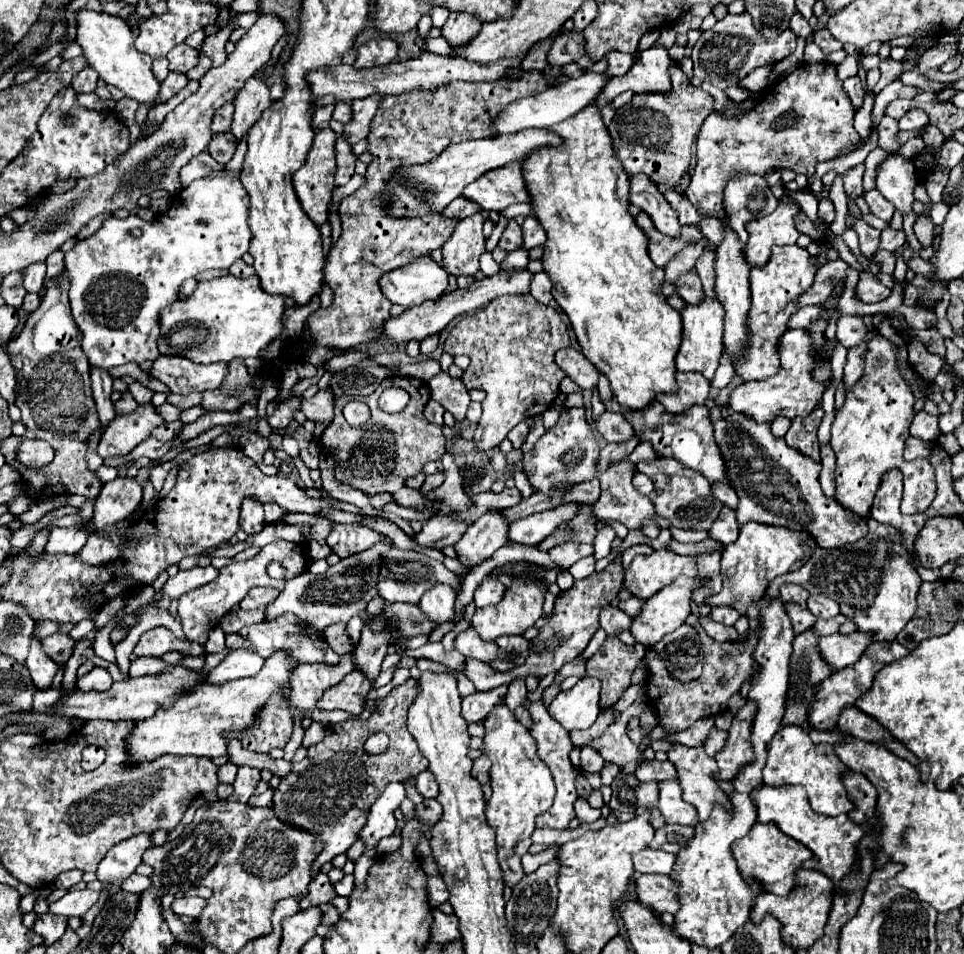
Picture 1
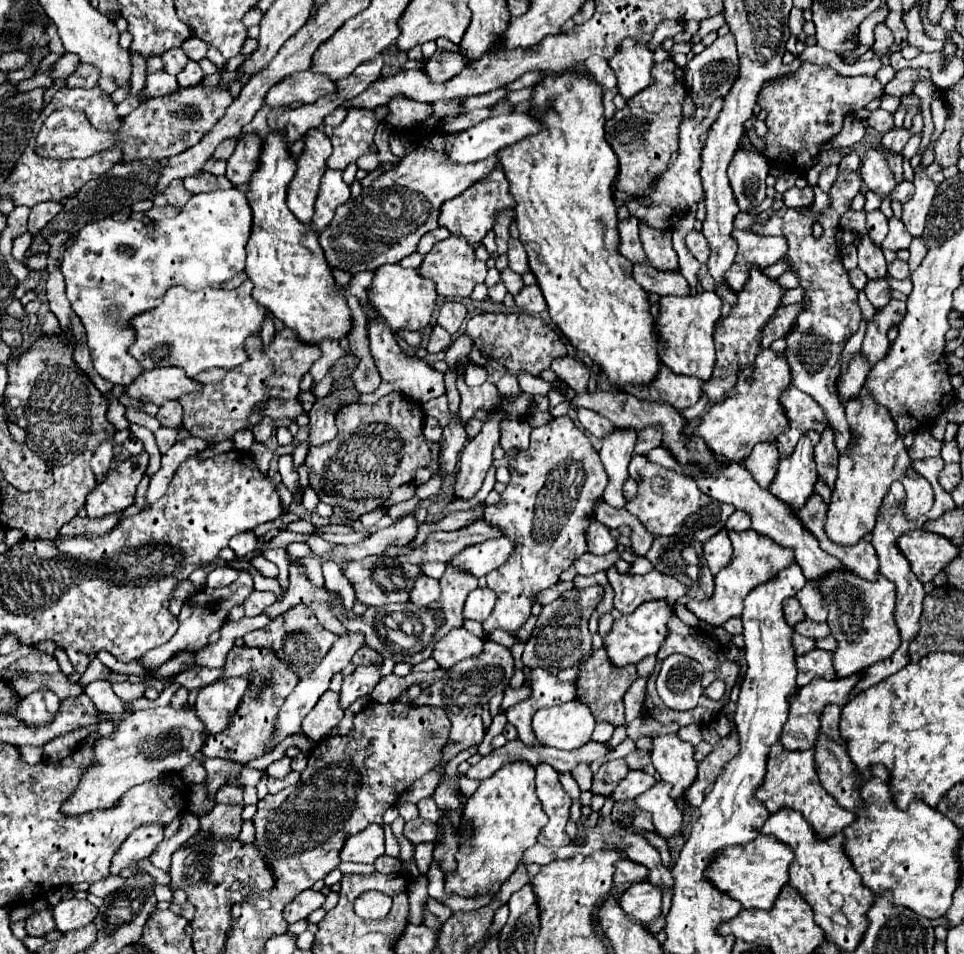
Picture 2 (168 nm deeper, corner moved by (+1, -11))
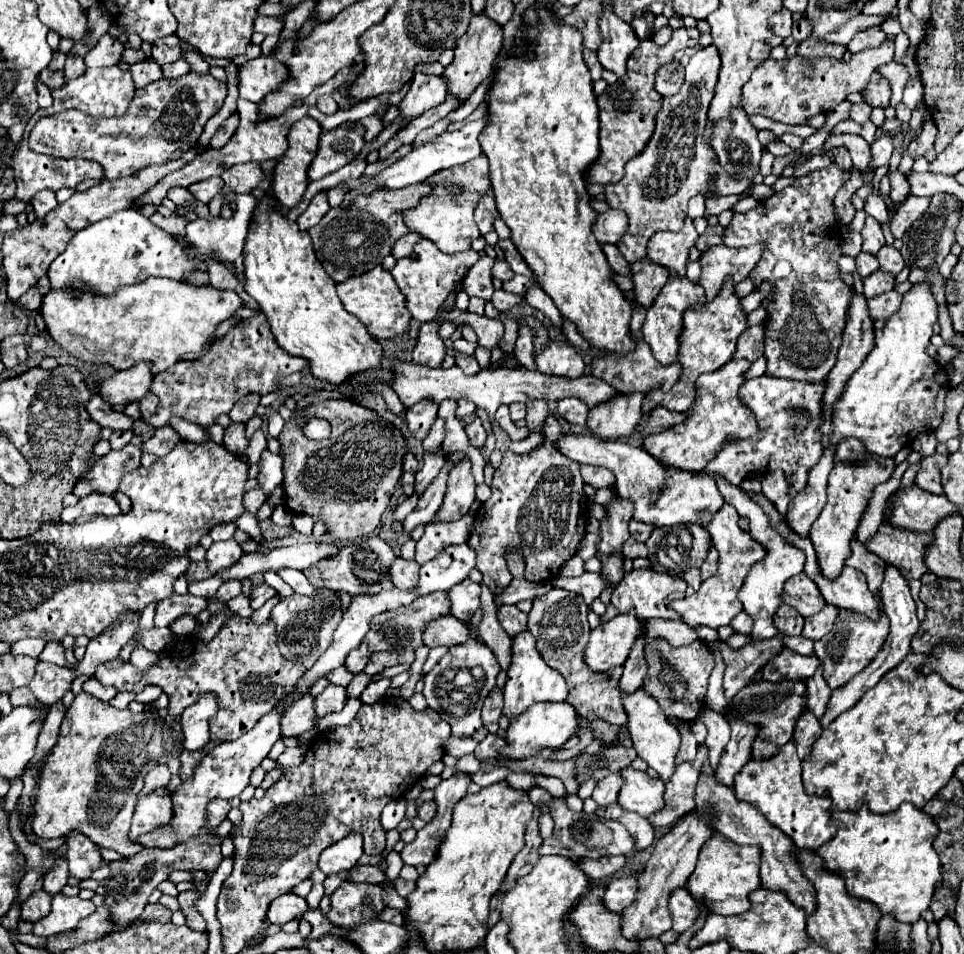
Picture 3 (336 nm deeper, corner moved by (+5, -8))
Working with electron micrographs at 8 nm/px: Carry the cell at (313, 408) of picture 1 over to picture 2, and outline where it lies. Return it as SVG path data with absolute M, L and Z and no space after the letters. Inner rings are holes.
M268 400L268 404L260 406L264 410L266 416L280 420L280 418L288 418L288 420L296 420L298 416L306 414L306 410L302 408L302 404L298 400Z

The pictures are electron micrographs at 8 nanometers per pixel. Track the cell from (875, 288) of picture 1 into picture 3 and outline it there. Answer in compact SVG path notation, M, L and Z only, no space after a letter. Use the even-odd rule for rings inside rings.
M882 269L874 271L872 275L868 275L864 279L864 295L870 299L870 297L876 297L880 293L886 293L886 291L892 291L894 289L894 275L892 273L886 273Z

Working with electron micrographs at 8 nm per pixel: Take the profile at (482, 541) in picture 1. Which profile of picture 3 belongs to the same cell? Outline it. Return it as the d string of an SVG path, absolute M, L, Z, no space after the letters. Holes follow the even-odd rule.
M436 591L432 595L426 595L426 597L420 597L416 599L414 603L408 605L408 607L400 607L400 609L394 609L394 611L386 611L386 613L380 613L374 617L372 621L372 629L366 633L364 641L360 643L360 647L356 651L350 651L348 653L348 659L344 659L344 667L350 671L350 673L362 673L366 663L368 663L368 657L370 653L374 651L392 651L392 649L398 649L398 647L408 647L408 649L416 649L423 645L422 634L430 621L438 619L440 615L446 615L450 613L450 601L446 597L446 591Z

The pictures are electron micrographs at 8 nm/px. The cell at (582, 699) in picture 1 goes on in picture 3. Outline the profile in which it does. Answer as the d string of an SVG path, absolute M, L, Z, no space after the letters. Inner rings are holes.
M536 703L524 711L524 715L518 715L508 731L506 731L506 747L500 755L506 759L528 759L538 755L544 747L562 747L574 733L578 725L578 713L568 703Z

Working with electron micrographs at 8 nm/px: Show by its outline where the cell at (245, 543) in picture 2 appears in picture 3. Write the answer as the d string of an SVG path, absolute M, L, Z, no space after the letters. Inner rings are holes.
M234 539L212 543L212 547L206 551L208 571L216 575L216 571L230 567L232 563L238 563L240 557L242 557L242 549L240 549L240 543L236 543Z

